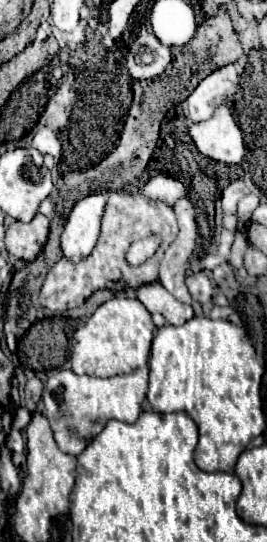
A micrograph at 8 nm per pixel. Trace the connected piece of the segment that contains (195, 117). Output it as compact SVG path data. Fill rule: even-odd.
M230 63L222 69L216 69L206 79L202 79L186 99L188 117L196 123L206 121L208 117L212 117L214 109L236 95L236 91L240 91L240 79L234 65Z

